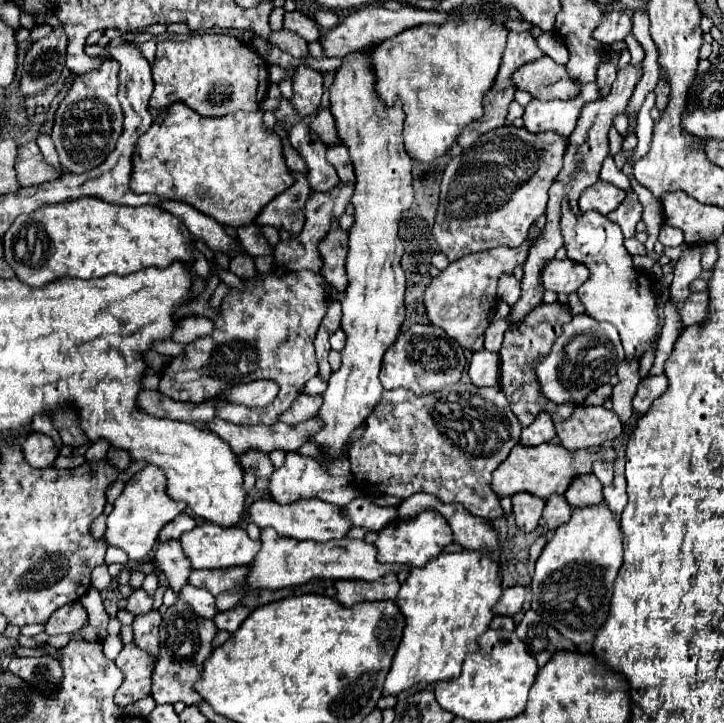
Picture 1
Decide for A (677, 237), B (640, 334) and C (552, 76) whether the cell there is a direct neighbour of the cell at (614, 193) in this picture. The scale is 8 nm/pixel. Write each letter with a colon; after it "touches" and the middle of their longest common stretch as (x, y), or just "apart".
A: apart
B: touches (594, 210)
C: apart

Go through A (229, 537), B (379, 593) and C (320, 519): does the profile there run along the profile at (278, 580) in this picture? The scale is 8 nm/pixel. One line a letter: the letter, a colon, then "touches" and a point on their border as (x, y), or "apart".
A: touches (257, 552)
B: touches (366, 579)
C: touches (301, 539)

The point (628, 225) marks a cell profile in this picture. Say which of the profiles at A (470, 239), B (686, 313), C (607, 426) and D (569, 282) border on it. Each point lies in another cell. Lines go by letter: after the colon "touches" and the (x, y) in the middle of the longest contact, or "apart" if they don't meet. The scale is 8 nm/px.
A: apart
B: apart
C: apart
D: apart

